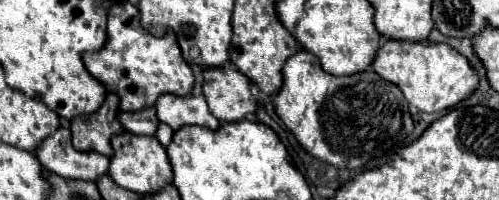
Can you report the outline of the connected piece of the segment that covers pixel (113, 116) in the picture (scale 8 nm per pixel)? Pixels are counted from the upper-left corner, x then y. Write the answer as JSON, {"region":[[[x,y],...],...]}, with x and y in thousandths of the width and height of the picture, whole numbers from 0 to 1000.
{"region":[[[216,460],[200,550],[192,550],[188,570],[144,590],[140,650],[144,730],[152,730],[152,750],[188,750],[208,780],[224,780],[220,690],[248,660],[236,610],[236,480],[228,460]]]}

